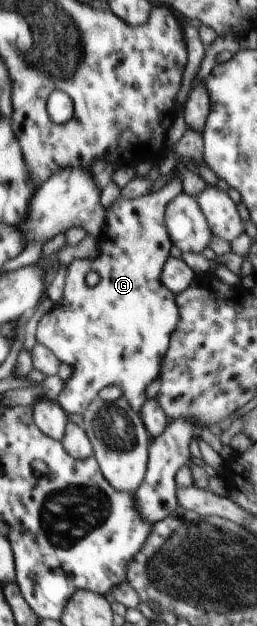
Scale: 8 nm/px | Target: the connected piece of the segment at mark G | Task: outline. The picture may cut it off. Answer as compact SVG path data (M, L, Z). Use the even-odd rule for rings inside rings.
M178 184L159 191L145 193L138 199L118 198L106 209L107 224L97 237L99 256L93 260L77 259L67 267L63 298L54 303L37 326L37 341L49 348L60 362L69 364L71 376L65 381L57 403L66 414L83 414L99 392L108 386L118 386L131 408L141 414L141 406L149 400L146 390L161 374L163 362L173 330L179 324L180 313L175 294L161 284L161 271L167 259L171 257L172 240L169 238L164 221L166 206L178 194L183 193ZM89 272L99 274L99 282L89 287L85 282Z

